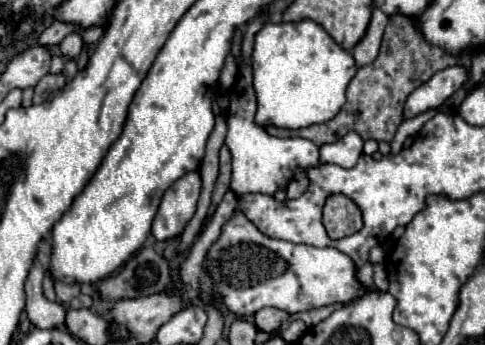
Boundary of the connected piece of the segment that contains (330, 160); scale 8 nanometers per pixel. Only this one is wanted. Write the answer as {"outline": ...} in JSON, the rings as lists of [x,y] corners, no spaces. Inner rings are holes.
{"outline":[[[350,132],[350,136],[344,136],[338,142],[320,146],[320,162],[352,168],[362,156],[362,146],[364,146],[364,140],[356,132]]]}

